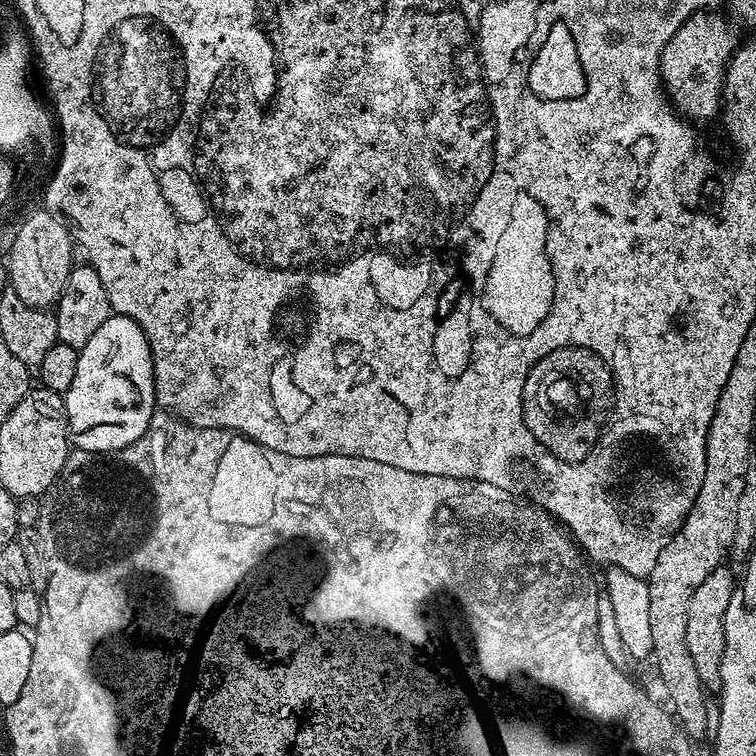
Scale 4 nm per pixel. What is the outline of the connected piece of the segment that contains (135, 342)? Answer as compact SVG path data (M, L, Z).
M108 316L90 337L90 342L78 349L78 370L74 373L74 382L70 382L70 390L62 395L68 419L68 439L76 448L87 452L117 452L142 438L158 405L150 346L138 322L125 316Z

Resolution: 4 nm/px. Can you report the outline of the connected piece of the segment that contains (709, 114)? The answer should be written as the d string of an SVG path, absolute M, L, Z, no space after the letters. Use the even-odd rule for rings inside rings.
M715 11L696 12L670 38L660 55L660 78L673 105L689 121L712 120L721 115L724 94L724 72L738 39Z

